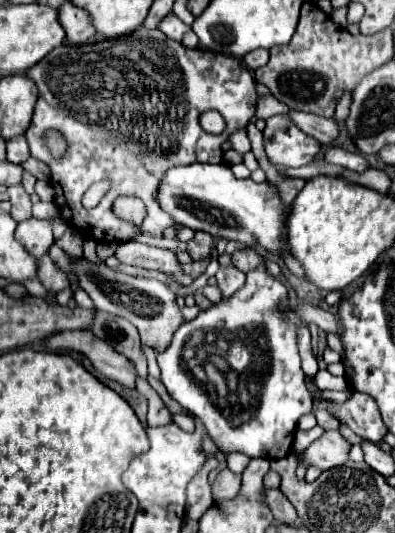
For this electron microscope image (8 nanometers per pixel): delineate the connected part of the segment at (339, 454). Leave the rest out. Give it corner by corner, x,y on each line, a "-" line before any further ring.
331,430
303,452
303,460
319,470
329,470
335,466
343,466
349,460
349,448
351,444
339,434
339,430

